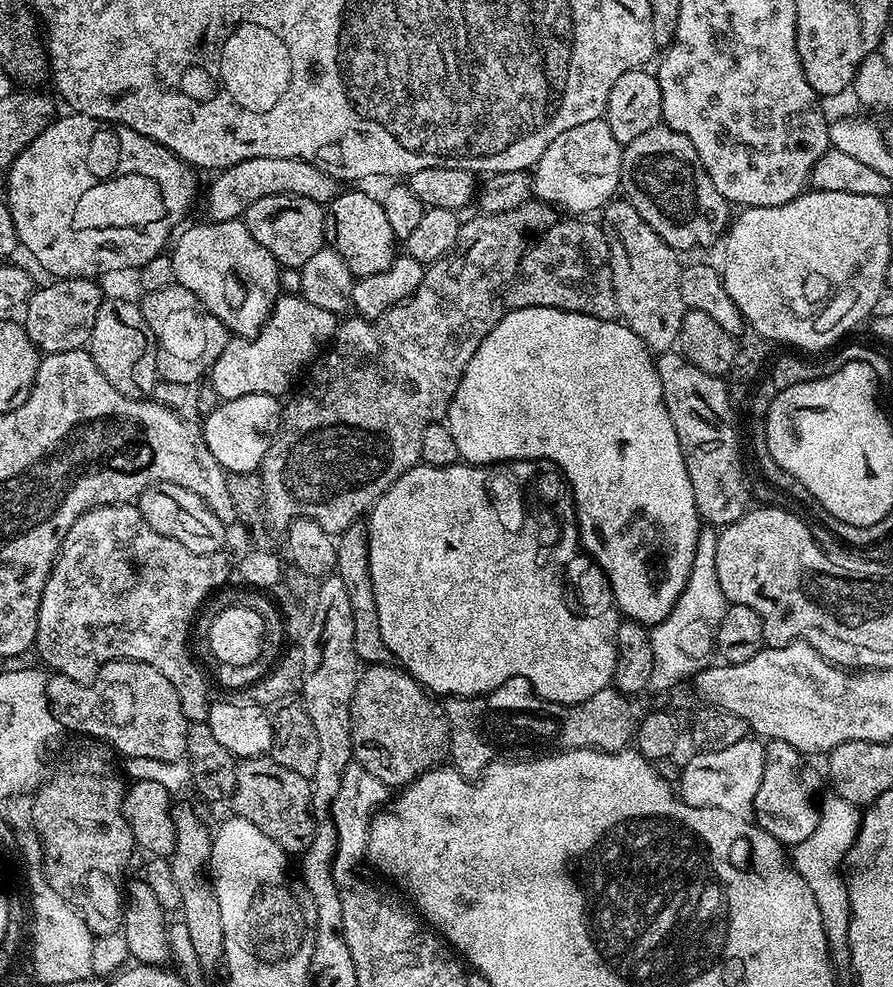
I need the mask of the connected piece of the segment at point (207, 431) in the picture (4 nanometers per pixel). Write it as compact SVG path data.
M246 394L246 398L234 398L217 403L216 409L203 417L202 431L204 441L218 458L225 473L255 473L260 463L266 458L273 440L280 431L282 404L277 397L270 394Z

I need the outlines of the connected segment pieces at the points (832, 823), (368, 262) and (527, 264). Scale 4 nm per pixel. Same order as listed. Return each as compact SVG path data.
M829 794L818 804L820 821L814 834L806 842L795 845L791 849L792 865L806 878L806 886L810 886L810 894L818 902L818 914L822 914L822 930L826 930L828 951L832 954L833 965L847 965L848 931L850 930L850 902L848 901L848 885L842 875L841 868L845 863L848 851L856 840L860 829L861 813L853 805L848 804L840 796Z
M341 191L336 199L327 205L324 217L324 230L327 243L335 250L353 277L382 274L390 262L398 255L398 241L394 230L390 230L390 222L386 218L386 210L382 210L379 199L364 192Z
M560 218L544 229L529 248L516 271L516 277L504 290L504 308L557 308L567 312L586 314L603 320L614 320L620 315L618 302L614 298L614 282L608 257L608 243L603 227L592 218Z

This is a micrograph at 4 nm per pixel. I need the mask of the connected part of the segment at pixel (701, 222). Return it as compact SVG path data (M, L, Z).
M661 126L659 128L651 128L646 130L646 134L641 134L639 138L634 138L634 142L623 145L624 157L622 158L622 166L620 167L620 188L622 189L623 199L630 202L630 206L634 206L634 210L638 210L638 214L642 214L645 222L654 230L654 234L658 234L658 238L662 238L662 242L666 242L671 248L676 249L677 253L685 254L691 248L708 248L712 243L719 241L725 235L726 229L730 224L730 205L727 200L722 198L722 194L718 194L718 190L714 190L714 182L710 182L710 174L706 174L706 166L702 166L702 158L698 158L698 150L694 150L694 142L690 142L690 138L686 138L686 134L678 134L678 130Z

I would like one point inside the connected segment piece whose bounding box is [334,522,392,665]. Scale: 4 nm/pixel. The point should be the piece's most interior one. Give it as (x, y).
(352, 554)

